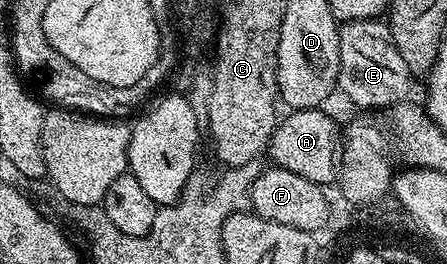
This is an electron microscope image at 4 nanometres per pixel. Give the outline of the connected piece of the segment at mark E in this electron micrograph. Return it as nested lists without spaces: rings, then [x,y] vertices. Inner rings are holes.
[[[383,20],[345,21],[339,31],[337,90],[352,102],[381,109],[401,104],[410,89],[412,74],[393,43],[392,29]]]

